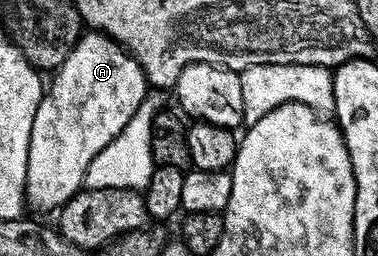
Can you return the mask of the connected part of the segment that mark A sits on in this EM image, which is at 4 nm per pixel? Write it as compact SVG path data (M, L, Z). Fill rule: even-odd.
M93 30L82 34L74 48L64 58L64 62L59 65L53 73L54 81L49 81L48 87L43 91L42 101L36 110L36 118L32 118L32 138L28 148L28 174L26 175L26 198L29 207L34 208L54 208L53 210L61 209L63 204L67 204L73 196L85 185L86 171L92 162L92 158L96 158L96 154L100 154L100 150L104 150L104 146L108 146L114 141L119 134L124 130L124 126L128 126L128 122L132 118L132 114L142 105L143 100L148 95L148 81L144 70L138 64L138 59L131 56L122 45L117 44L110 36L105 36L103 32L95 32Z

